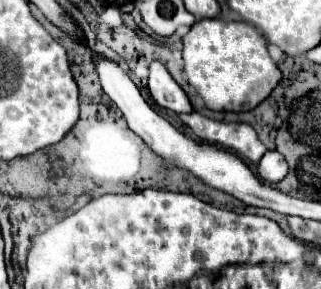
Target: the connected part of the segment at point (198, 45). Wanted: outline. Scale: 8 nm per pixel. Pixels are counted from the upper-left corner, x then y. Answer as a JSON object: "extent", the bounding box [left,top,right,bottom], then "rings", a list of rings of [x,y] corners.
{"extent":[183,18,281,112],"rings":[[[221,18],[199,20],[183,38],[185,74],[209,110],[245,112],[253,110],[281,82],[281,72],[271,60],[268,41],[247,22],[225,22]]]}

